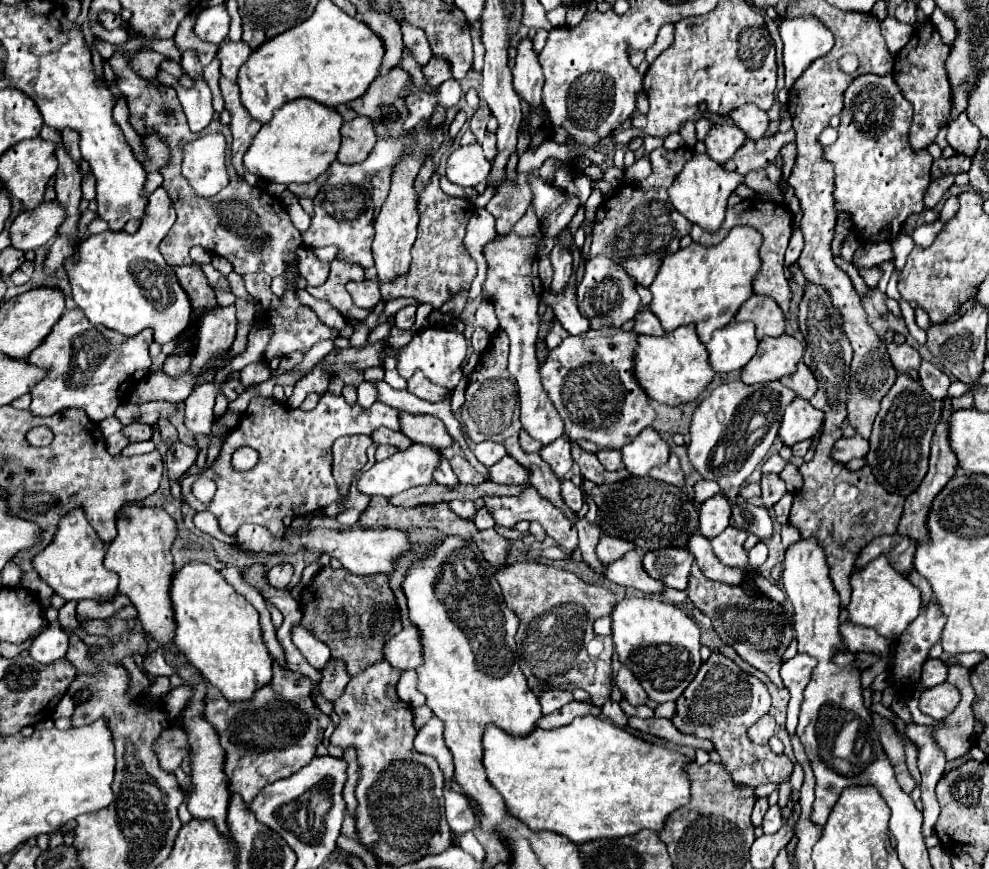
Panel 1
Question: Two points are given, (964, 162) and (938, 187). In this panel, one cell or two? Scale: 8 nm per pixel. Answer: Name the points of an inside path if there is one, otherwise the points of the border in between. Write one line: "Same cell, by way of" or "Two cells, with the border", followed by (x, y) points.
Two cells, with the border (931, 181), (947, 176), (948, 174), (953, 174), (955, 176)

